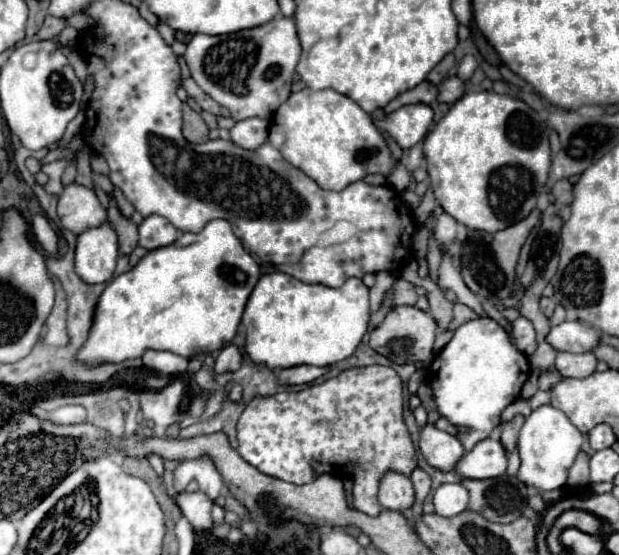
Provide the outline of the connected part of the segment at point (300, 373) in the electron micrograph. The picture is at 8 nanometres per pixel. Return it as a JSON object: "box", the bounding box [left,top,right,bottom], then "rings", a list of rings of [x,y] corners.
{"box":[277,366,329,384],"rings":[[[293,366],[277,372],[277,378],[281,384],[311,384],[313,380],[317,380],[327,372],[329,368],[319,368],[319,366]]]}

